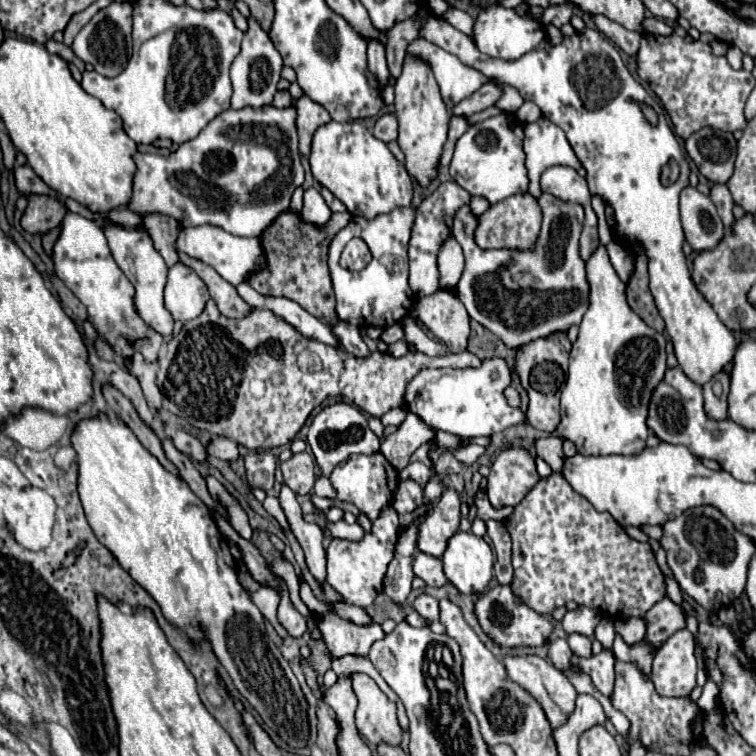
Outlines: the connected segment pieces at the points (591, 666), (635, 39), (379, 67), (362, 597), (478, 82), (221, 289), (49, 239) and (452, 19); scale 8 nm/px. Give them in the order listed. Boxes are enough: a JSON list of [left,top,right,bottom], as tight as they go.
[[571,648,615,696],[593,16,641,56],[367,40,389,86],[327,506,399,606],[407,38,489,110],[177,252,251,318],[43,226,61,256],[443,8,475,36]]

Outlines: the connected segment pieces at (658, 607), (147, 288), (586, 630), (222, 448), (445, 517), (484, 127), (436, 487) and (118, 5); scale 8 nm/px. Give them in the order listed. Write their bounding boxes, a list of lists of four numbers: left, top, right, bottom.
[[643,596,685,648],[103,226,173,338],[563,606,599,638],[205,436,239,460],[417,490,461,558],[449,114,527,204],[425,476,443,502],[73,2,131,78]]

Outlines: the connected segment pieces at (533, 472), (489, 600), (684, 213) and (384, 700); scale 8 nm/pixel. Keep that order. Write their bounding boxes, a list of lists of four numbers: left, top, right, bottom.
[[487,446,541,510],[475,584,553,648],[681,186,725,250],[353,674,403,746]]

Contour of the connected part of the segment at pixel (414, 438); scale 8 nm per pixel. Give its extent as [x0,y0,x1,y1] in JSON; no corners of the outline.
[381,411,435,468]

